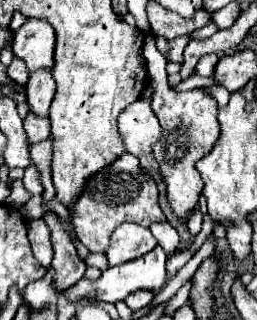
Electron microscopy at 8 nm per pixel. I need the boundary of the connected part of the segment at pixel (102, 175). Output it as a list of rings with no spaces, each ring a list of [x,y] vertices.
[[[124,152],[116,162],[112,162],[108,168],[104,168],[90,180],[84,194],[70,208],[70,216],[80,242],[90,252],[102,254],[110,244],[110,234],[124,222],[134,222],[144,228],[152,226],[154,222],[166,222],[166,216],[158,202],[156,182],[148,174],[144,174],[140,160],[128,152]]]

